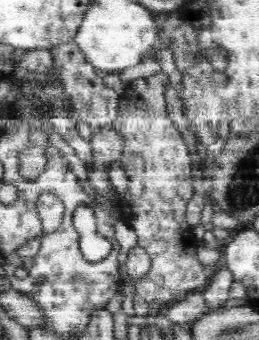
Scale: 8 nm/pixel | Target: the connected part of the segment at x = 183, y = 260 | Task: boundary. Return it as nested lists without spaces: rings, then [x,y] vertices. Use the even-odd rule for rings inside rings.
[[[164,71],[137,78],[130,83],[120,97],[116,116],[116,127],[125,137],[125,148],[118,165],[130,175],[128,192],[121,197],[121,218],[137,233],[138,244],[146,247],[152,258],[152,267],[143,284],[137,287],[136,295],[145,299],[152,313],[160,309],[168,309],[171,305],[187,300],[196,291],[209,286],[215,276],[215,264],[202,264],[197,257],[198,239],[193,235],[193,227],[186,215],[189,200],[197,193],[193,189],[193,158],[185,138],[177,130],[175,122],[169,114],[169,104],[165,98],[165,90],[169,86],[169,76]]]

